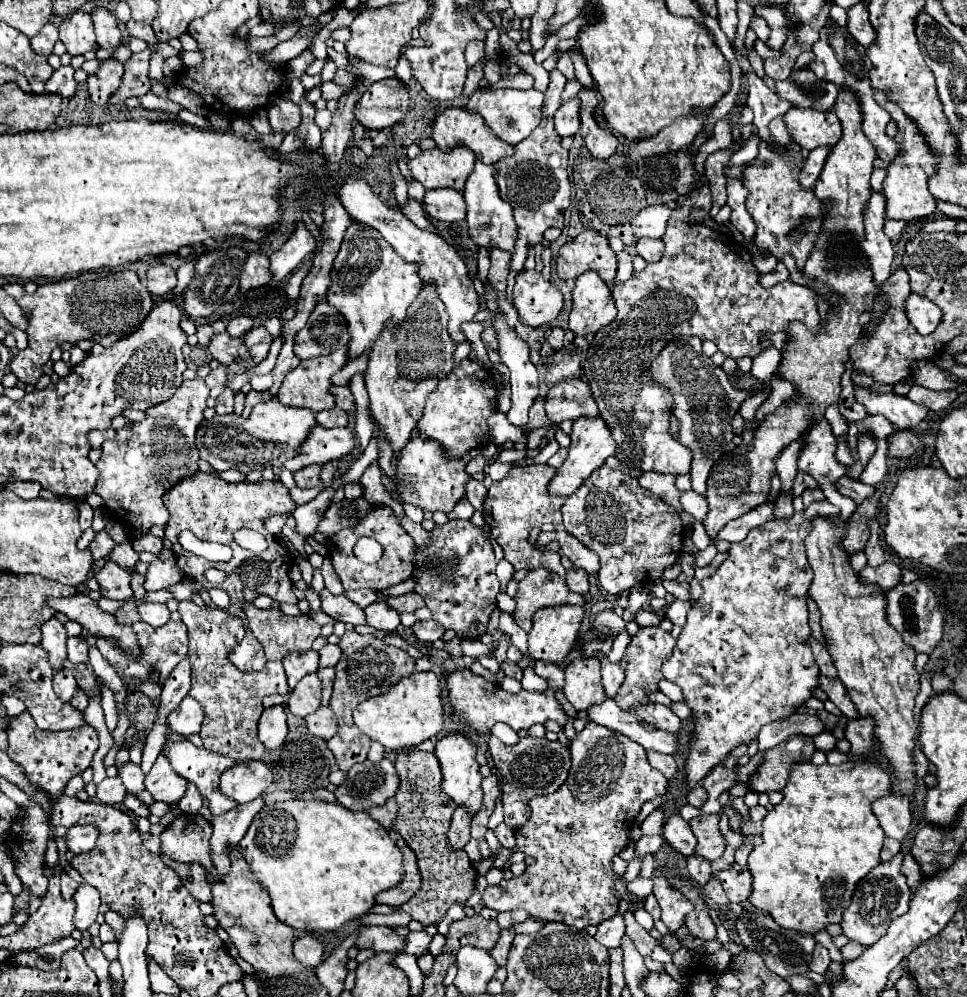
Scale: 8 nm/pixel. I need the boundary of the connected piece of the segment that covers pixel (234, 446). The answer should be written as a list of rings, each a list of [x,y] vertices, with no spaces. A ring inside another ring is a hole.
[[[269,400],[259,402],[249,418],[241,418],[237,414],[215,414],[211,420],[203,420],[197,430],[195,446],[201,458],[207,460],[215,470],[239,470],[241,474],[247,474],[251,470],[263,472],[267,468],[267,462],[281,466],[275,462],[281,462],[281,454],[285,450],[297,454],[315,426],[317,418],[313,410],[285,406],[279,400]]]

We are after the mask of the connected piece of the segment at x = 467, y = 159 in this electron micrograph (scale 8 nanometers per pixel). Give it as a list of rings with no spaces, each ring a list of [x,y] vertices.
[[[453,146],[447,150],[423,150],[417,158],[409,160],[413,178],[427,190],[431,188],[457,188],[463,190],[475,164],[475,154],[467,146]]]

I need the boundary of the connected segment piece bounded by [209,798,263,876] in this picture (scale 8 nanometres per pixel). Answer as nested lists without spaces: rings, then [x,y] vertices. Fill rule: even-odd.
[[[255,798],[247,804],[239,804],[235,810],[229,810],[227,814],[213,818],[213,836],[209,840],[209,854],[213,860],[213,866],[219,874],[229,874],[231,870],[231,858],[229,852],[241,842],[245,836],[253,816],[263,808],[263,800]]]

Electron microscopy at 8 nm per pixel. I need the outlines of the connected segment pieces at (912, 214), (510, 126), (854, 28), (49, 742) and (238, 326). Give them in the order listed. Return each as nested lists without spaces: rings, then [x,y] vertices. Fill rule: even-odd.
[[[875,92],[873,98],[897,122],[895,142],[899,144],[899,152],[891,160],[891,164],[887,168],[887,178],[883,182],[883,192],[887,198],[885,220],[915,220],[915,218],[931,216],[935,212],[935,198],[927,190],[927,178],[935,172],[935,158],[931,154],[931,150],[927,150],[927,142],[923,142],[919,130],[915,130],[915,124],[905,116],[903,110],[899,110],[885,94]]]
[[[509,90],[499,92],[499,112],[495,116],[487,116],[487,126],[495,130],[499,138],[507,144],[517,144],[535,126],[541,118],[541,104],[543,104],[543,92],[535,90]]]
[[[859,2],[857,6],[847,10],[849,14],[849,22],[847,22],[847,30],[851,30],[851,36],[865,48],[869,48],[875,42],[875,28],[869,22],[869,14],[863,2]]]
[[[25,710],[19,716],[11,718],[7,726],[7,736],[9,736],[9,748],[7,754],[11,760],[19,762],[23,766],[27,778],[47,790],[51,798],[59,798],[63,794],[63,788],[67,786],[69,778],[75,774],[85,772],[91,766],[93,754],[99,748],[97,740],[97,730],[91,726],[81,726],[73,730],[63,730],[63,732],[47,732],[39,730],[31,718],[31,714]]]
[[[237,316],[237,318],[233,318],[233,320],[229,322],[227,332],[229,332],[231,336],[239,338],[239,336],[243,336],[247,330],[251,330],[251,328],[253,328],[253,320],[251,320],[251,318],[247,318],[247,316]]]

